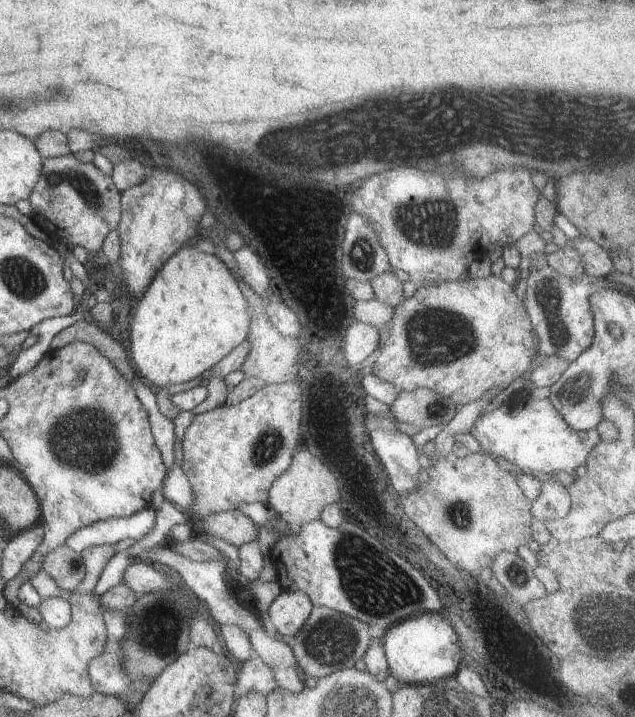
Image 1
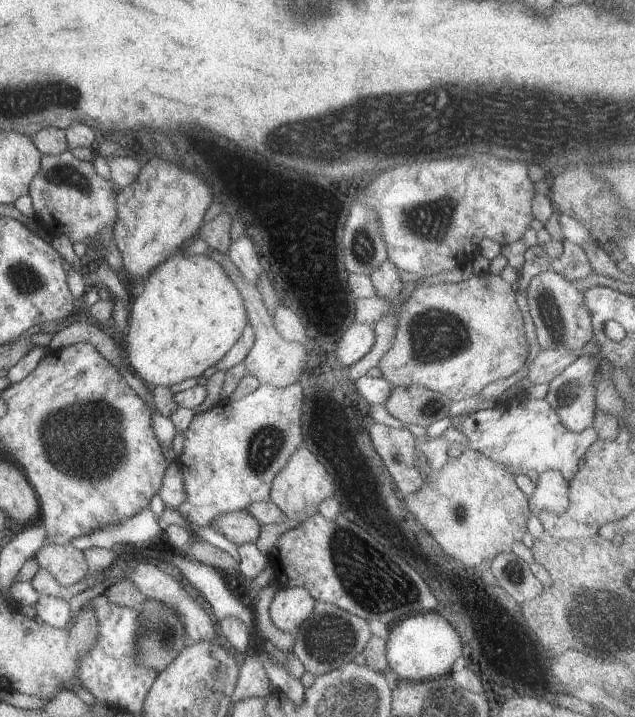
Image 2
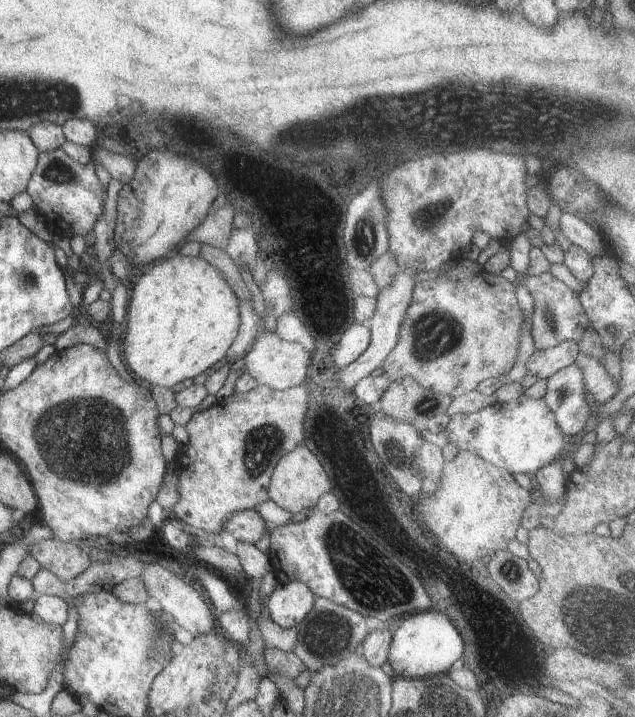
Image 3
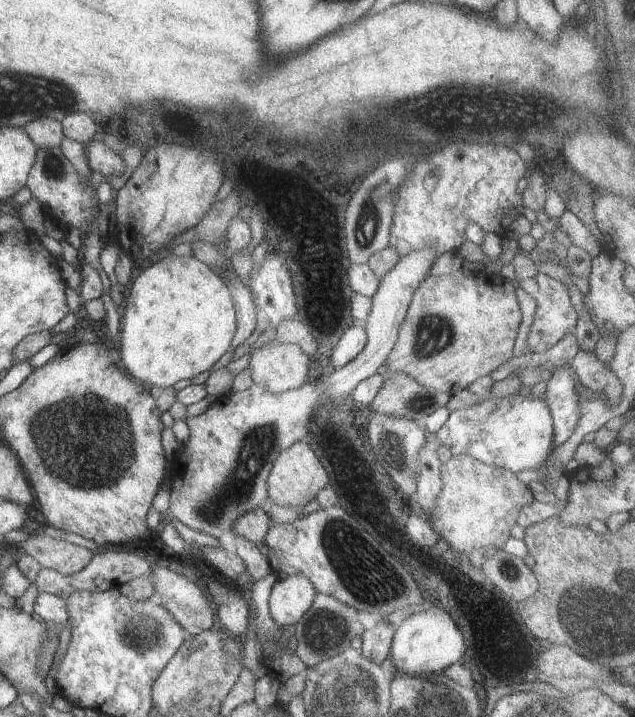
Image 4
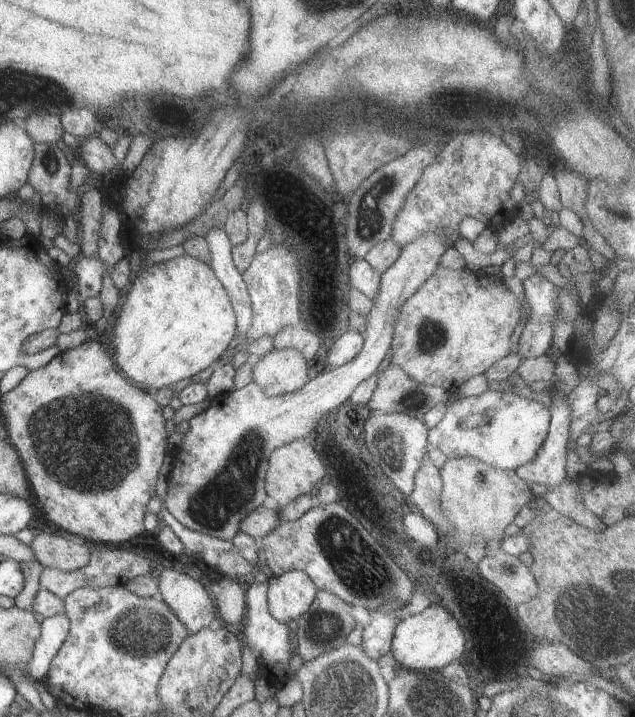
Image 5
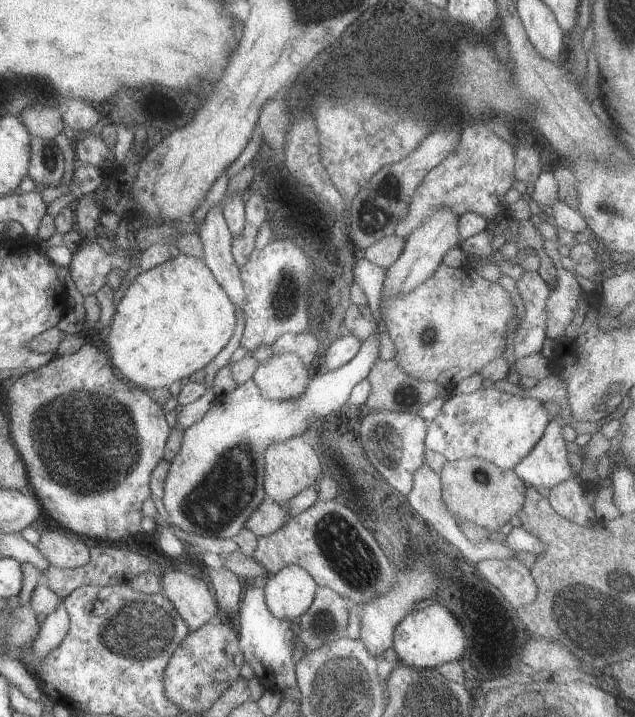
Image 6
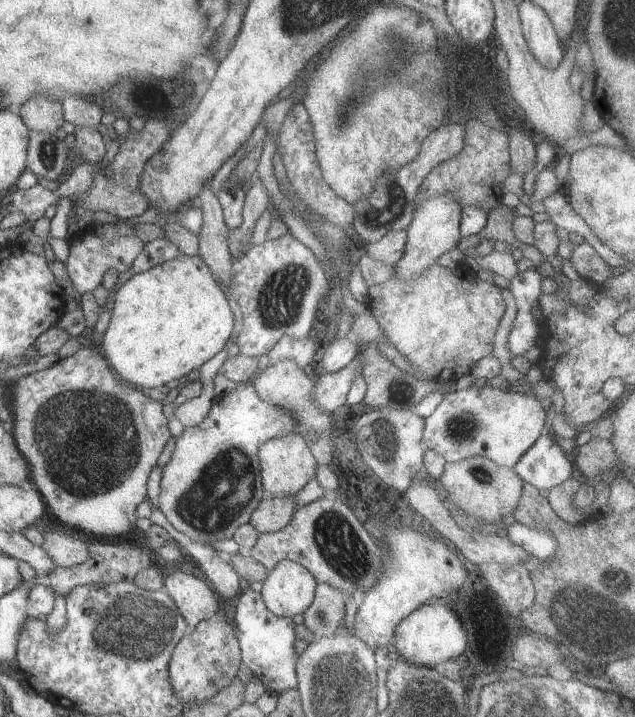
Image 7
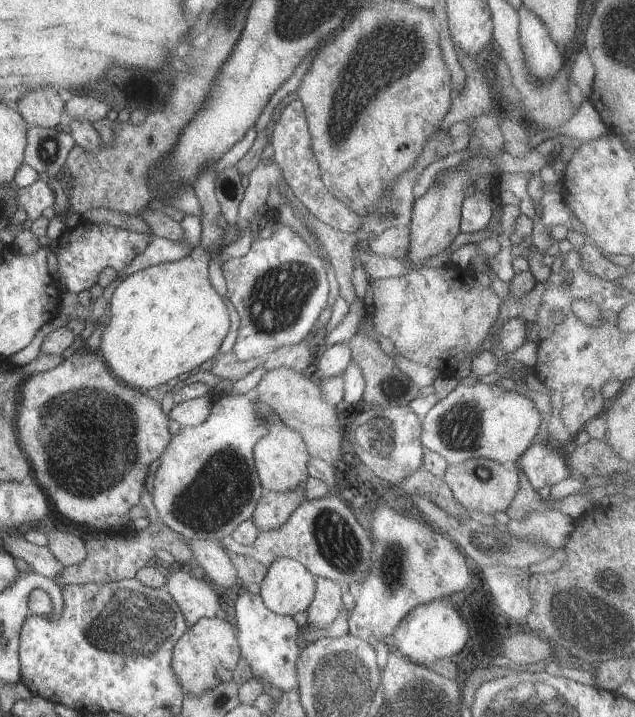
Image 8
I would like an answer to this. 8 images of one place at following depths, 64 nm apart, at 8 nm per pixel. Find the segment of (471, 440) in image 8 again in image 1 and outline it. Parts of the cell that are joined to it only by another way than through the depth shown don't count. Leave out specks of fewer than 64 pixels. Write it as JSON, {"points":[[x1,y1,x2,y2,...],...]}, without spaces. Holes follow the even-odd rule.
{"points":[[517,392,506,400,497,410,488,411,487,414,477,418,471,432,482,447,482,452,490,456,502,456,512,462,516,468,533,470,534,472,574,474,576,468,587,464,591,450,600,442,601,436,596,429,589,431,574,430,564,417,556,410,550,399,534,399,530,394,520,395]]}

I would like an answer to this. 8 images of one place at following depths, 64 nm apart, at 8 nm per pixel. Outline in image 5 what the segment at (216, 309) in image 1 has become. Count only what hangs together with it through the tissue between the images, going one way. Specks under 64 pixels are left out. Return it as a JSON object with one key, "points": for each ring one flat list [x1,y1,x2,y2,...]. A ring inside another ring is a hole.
{"points":[[190,255,174,257,143,269,132,282,121,308,113,325,113,354,124,376,144,388,174,386,179,380,192,378,194,374,213,366,237,333,235,312,225,288,210,264]]}

